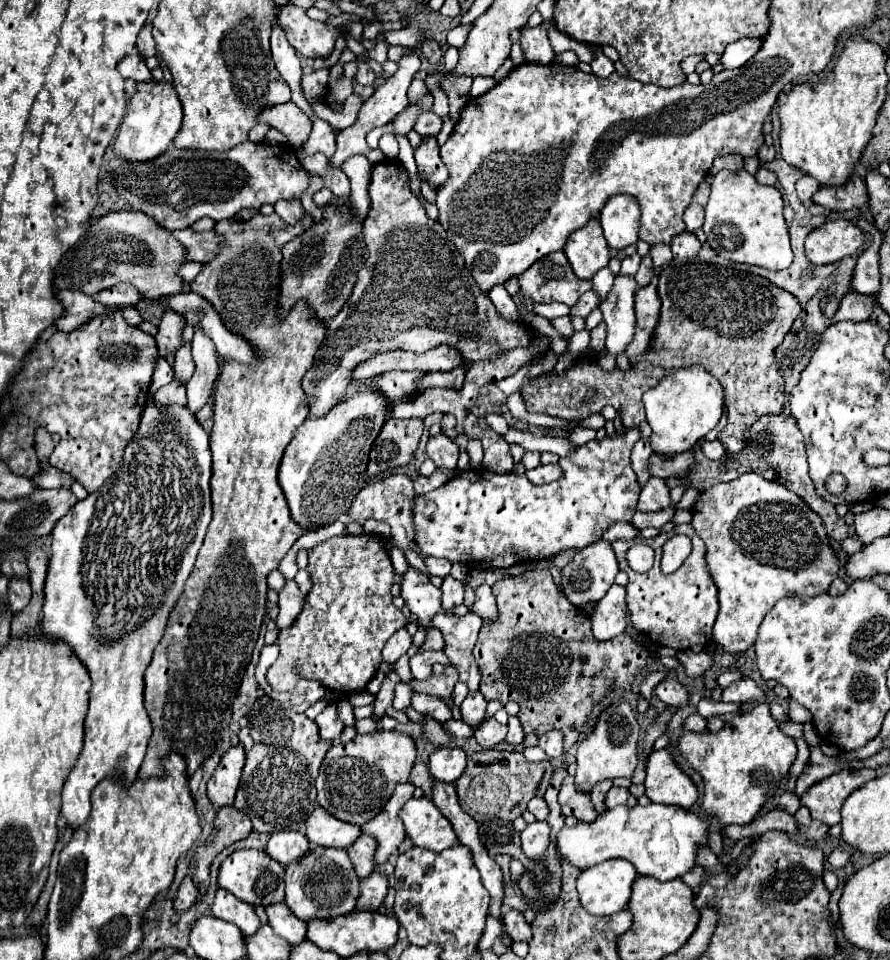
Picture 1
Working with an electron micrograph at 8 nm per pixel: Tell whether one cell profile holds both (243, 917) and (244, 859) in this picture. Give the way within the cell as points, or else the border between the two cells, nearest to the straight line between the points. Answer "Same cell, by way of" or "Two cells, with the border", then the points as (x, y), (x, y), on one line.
Two cells, with the border (220, 888), (227, 889), (238, 899), (253, 905), (255, 908)

